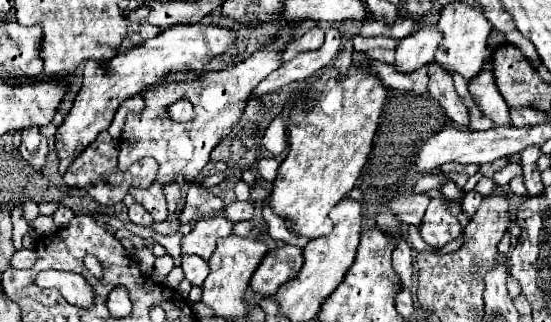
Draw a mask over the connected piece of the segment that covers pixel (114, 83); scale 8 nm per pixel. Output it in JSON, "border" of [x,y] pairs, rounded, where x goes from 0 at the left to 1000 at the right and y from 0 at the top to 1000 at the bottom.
{"border":[[[327,75],[301,87],[283,118],[261,124],[254,143],[243,143],[232,161],[218,161],[200,186],[200,224],[178,199],[156,193],[152,205],[152,255],[134,311],[131,342],[116,366],[113,391],[102,410],[102,472],[109,484],[109,540],[131,509],[131,497],[156,460],[185,404],[196,404],[218,317],[240,304],[243,292],[261,286],[269,267],[294,255],[301,236],[316,224],[345,224],[367,217],[388,174],[407,168],[410,155],[428,143],[428,106],[407,93],[399,81],[370,81],[370,75]]]}

